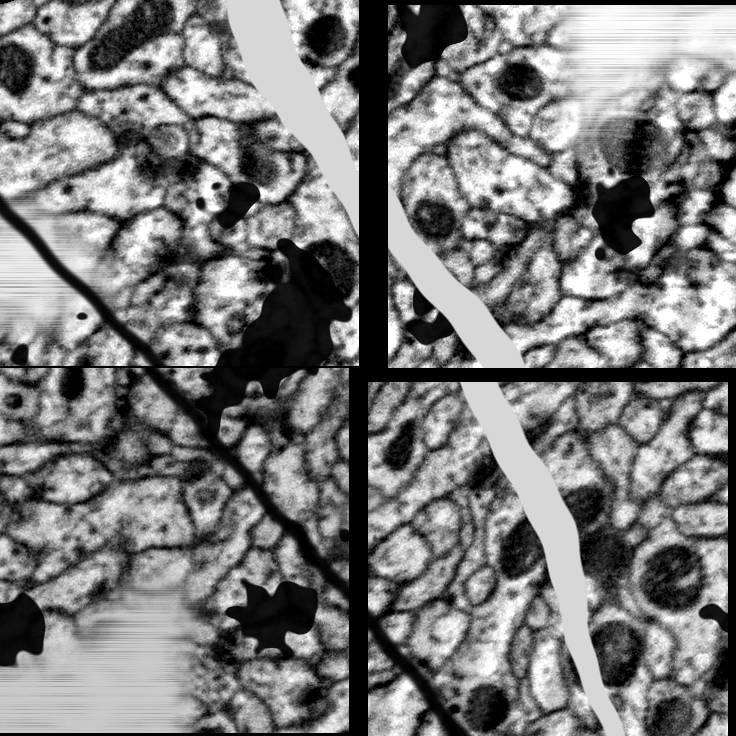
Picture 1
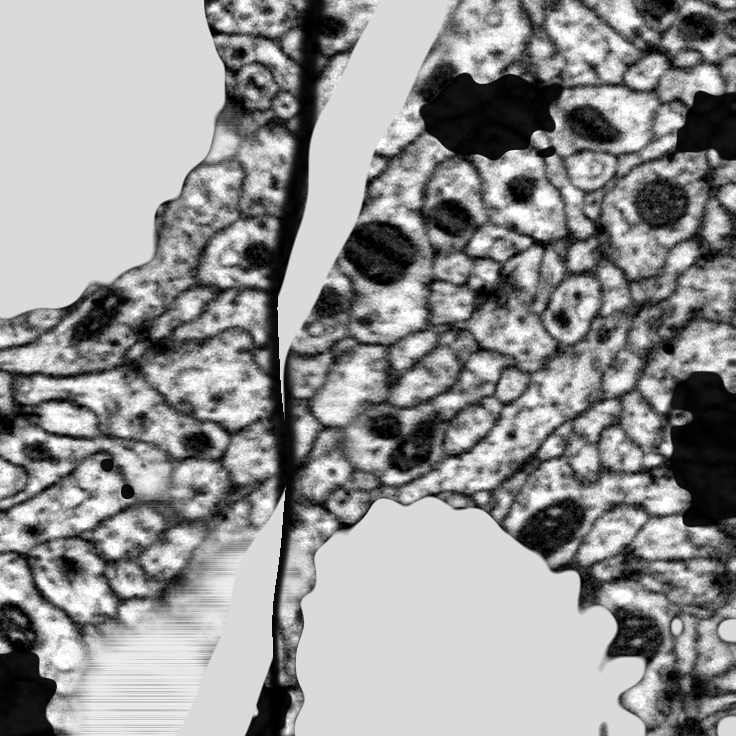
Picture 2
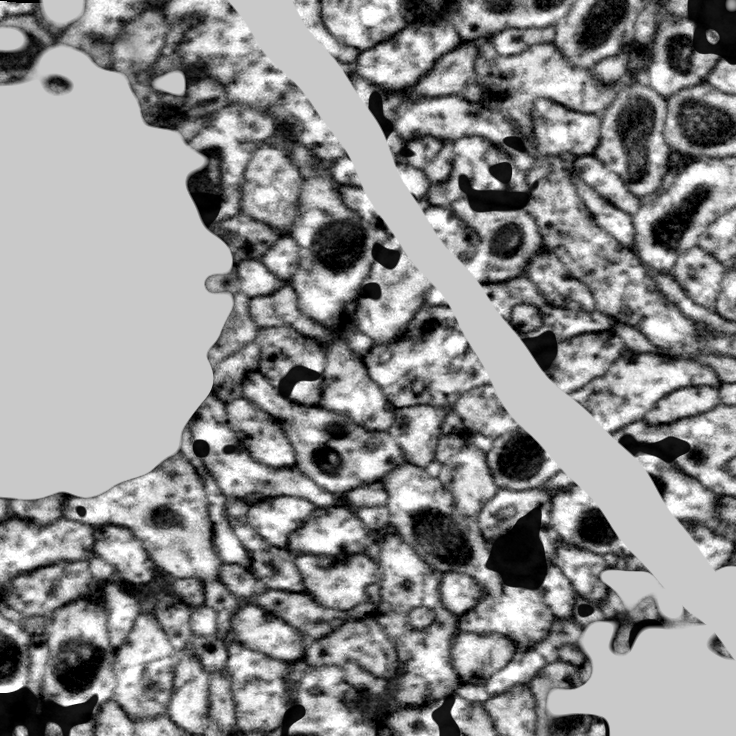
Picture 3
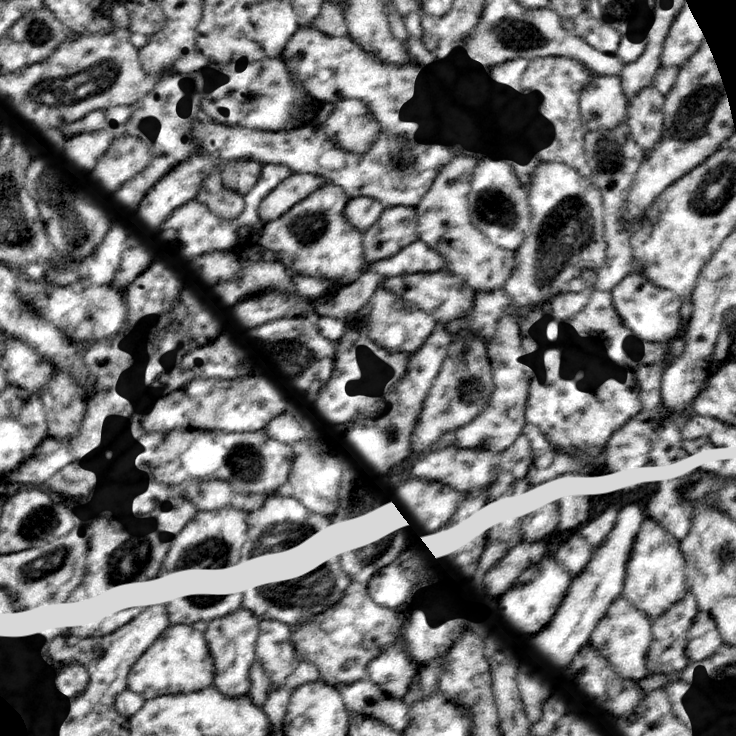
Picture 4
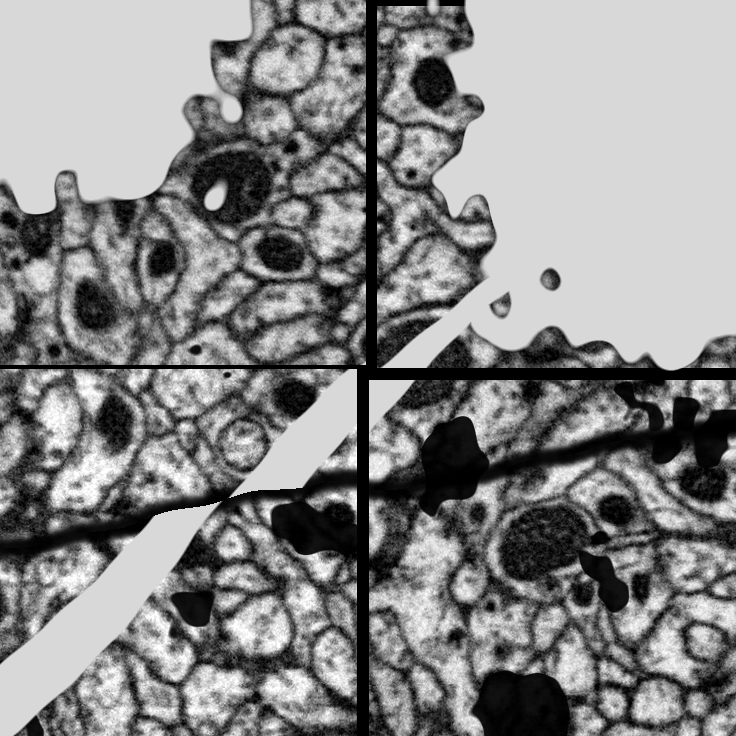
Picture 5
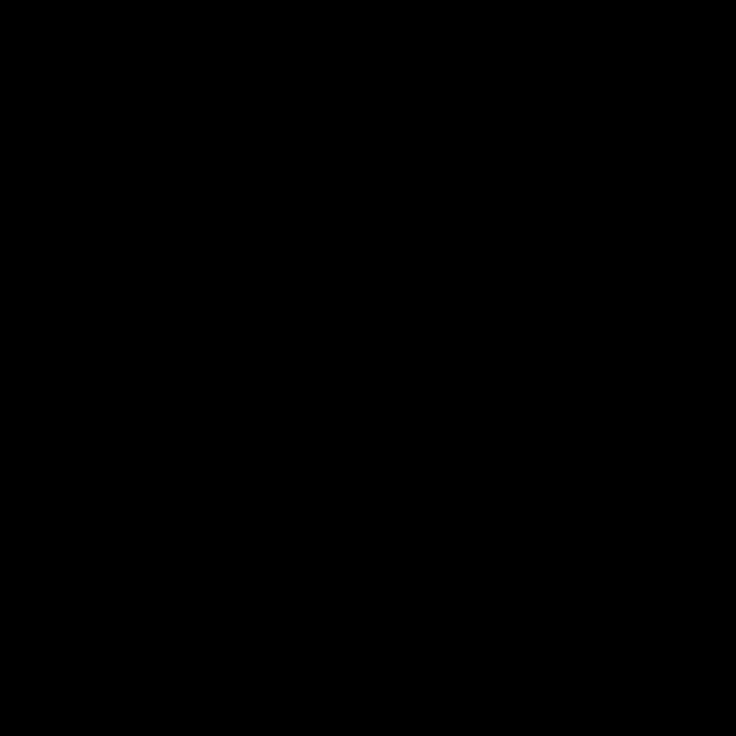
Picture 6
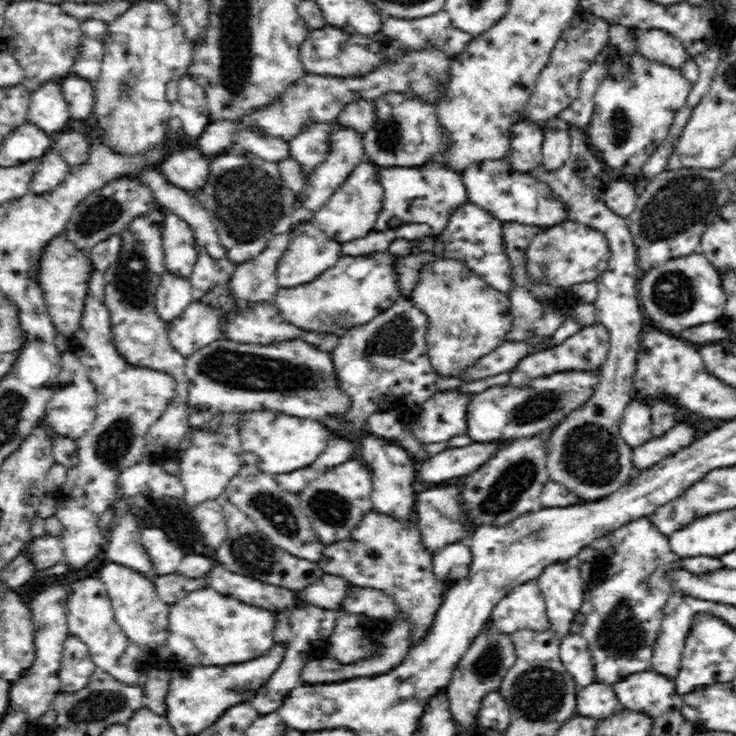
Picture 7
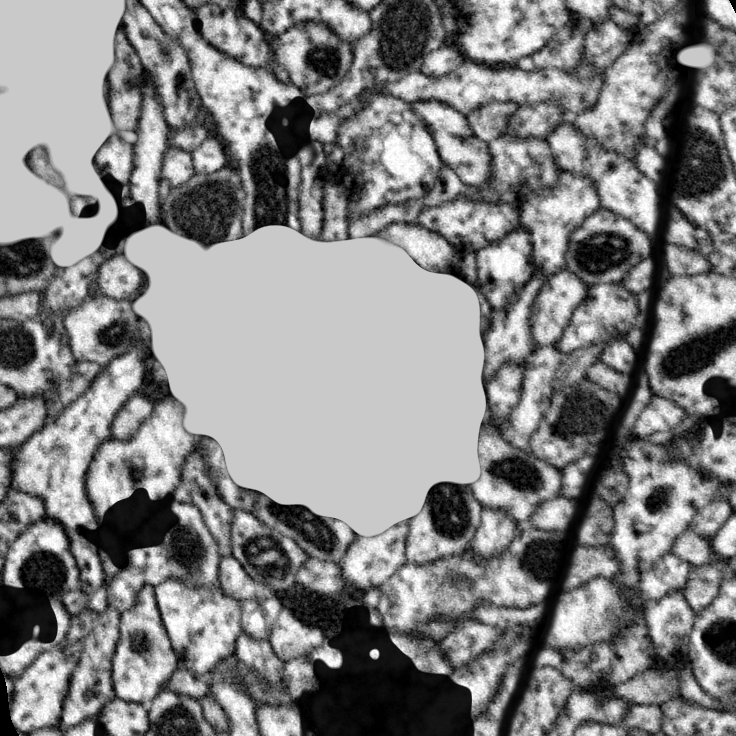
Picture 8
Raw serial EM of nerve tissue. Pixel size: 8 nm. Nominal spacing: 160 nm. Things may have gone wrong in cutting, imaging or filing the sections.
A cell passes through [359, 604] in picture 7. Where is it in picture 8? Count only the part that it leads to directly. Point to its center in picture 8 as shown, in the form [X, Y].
[196, 488]

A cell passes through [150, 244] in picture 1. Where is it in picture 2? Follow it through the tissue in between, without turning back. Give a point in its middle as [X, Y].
[92, 338]

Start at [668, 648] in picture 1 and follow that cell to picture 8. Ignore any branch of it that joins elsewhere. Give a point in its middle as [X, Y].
[124, 722]

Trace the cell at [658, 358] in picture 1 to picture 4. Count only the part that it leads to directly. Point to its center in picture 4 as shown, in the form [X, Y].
[653, 314]

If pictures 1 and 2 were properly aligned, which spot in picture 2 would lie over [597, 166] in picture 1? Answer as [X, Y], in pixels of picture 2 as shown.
[618, 213]

